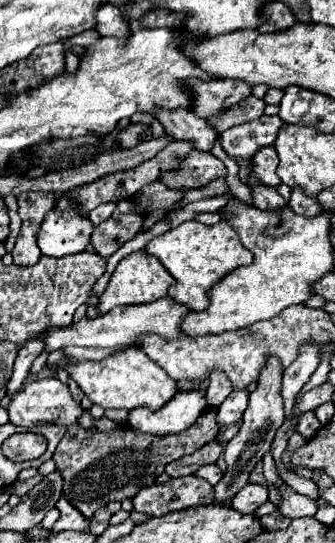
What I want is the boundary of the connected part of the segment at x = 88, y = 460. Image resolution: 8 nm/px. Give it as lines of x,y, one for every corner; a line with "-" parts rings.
208,407
192,427
176,435
140,435
130,427
120,427
114,433
88,433
82,425
72,425
56,447
52,459
64,475
64,497
90,519
94,511
106,507
106,503
124,501
136,495
142,487
152,485
170,461
192,455
204,443
212,441
218,431
220,425
216,423
214,407

